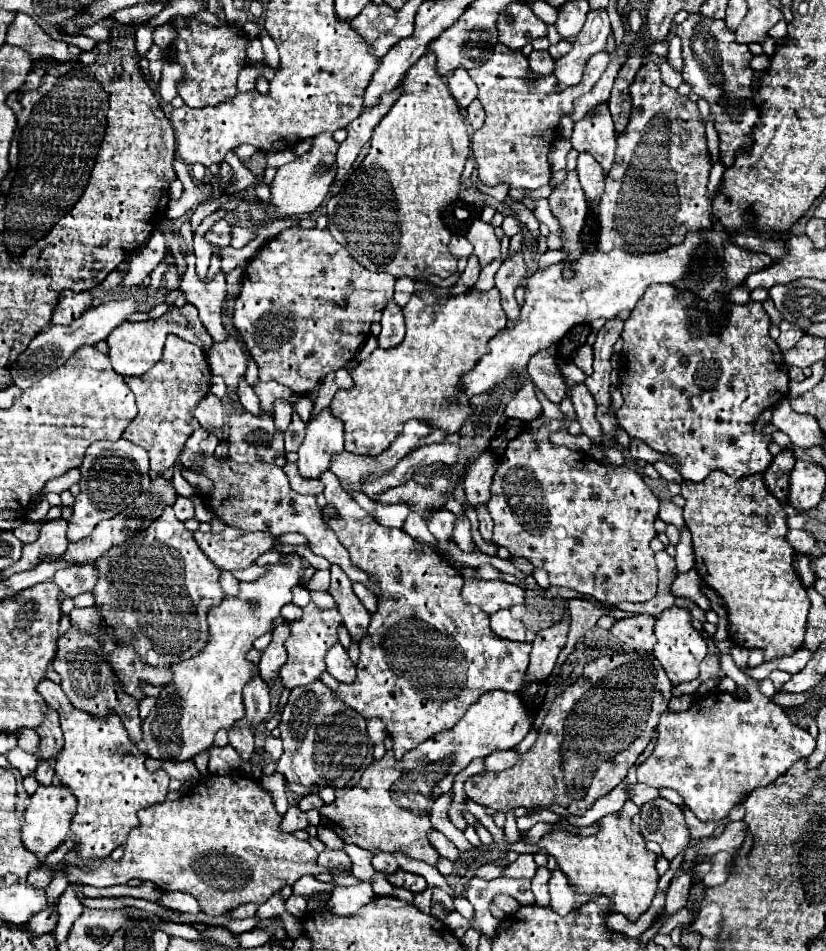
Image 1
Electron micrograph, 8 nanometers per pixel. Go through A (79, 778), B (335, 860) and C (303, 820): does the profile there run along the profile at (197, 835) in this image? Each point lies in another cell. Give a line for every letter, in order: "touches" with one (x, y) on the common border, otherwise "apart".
A: touches (138, 818)
B: touches (329, 868)
C: touches (282, 829)

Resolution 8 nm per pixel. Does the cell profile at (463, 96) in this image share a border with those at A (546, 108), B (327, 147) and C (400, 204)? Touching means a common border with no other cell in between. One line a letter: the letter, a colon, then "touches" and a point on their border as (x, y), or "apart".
A: touches (474, 81)
B: apart
C: touches (453, 95)

